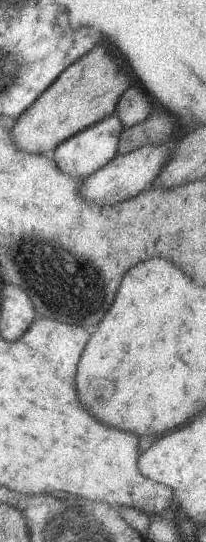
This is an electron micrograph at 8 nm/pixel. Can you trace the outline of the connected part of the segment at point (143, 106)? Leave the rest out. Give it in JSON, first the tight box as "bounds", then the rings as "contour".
{"bounds":[115,86,150,128],"contour":[[[129,86],[116,100],[115,116],[120,120],[123,128],[129,128],[149,116],[150,102],[145,90],[137,86]]]}

